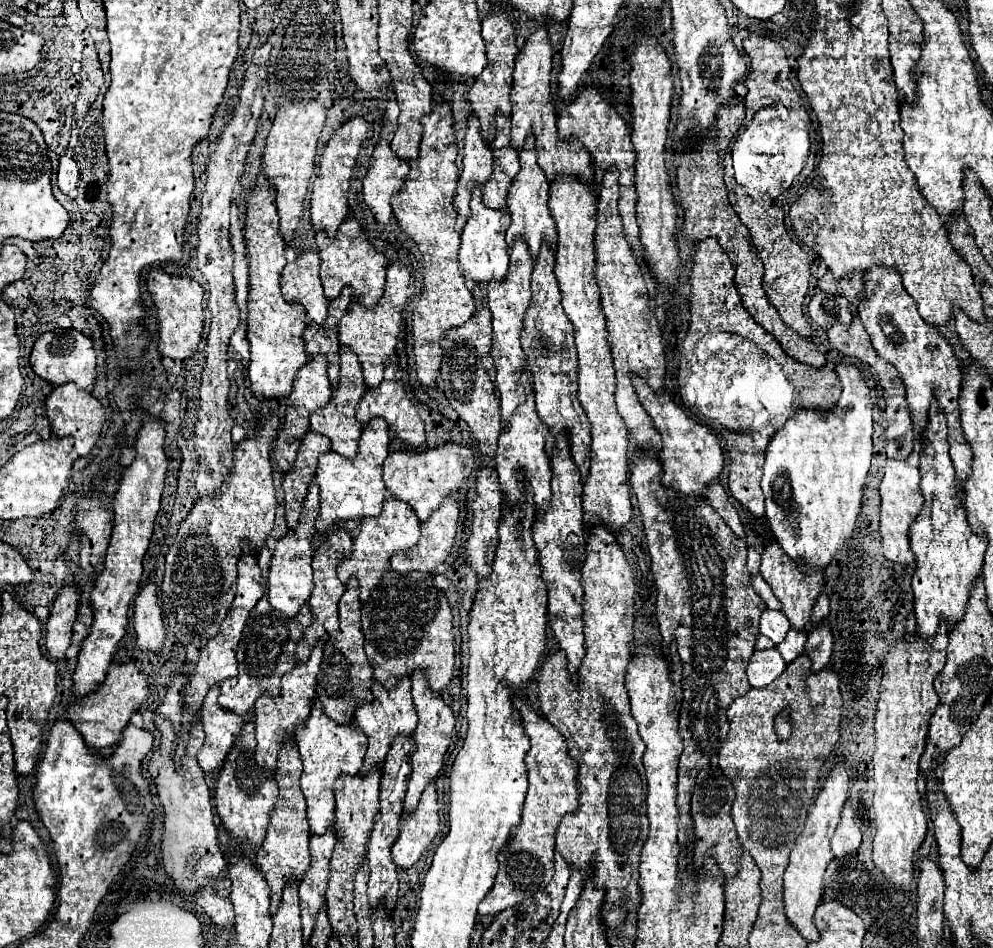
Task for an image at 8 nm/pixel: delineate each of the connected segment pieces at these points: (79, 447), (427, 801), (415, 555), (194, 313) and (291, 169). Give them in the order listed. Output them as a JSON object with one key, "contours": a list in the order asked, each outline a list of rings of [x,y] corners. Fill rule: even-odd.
{"contours":[[[[73,383],[59,385],[45,399],[45,409],[47,409],[47,417],[51,421],[51,429],[53,429],[55,435],[59,435],[59,437],[67,437],[67,435],[75,437],[77,455],[83,457],[95,447],[95,443],[99,439],[99,431],[101,431],[103,421],[105,421],[105,409],[91,393],[77,389]]],[[[435,785],[423,791],[415,813],[403,815],[399,823],[399,839],[393,845],[393,861],[399,869],[413,867],[421,855],[427,851],[431,841],[439,831],[439,809]]],[[[449,497],[439,509],[435,509],[427,523],[421,525],[421,539],[417,547],[407,553],[397,553],[391,559],[391,567],[405,575],[407,571],[425,571],[433,573],[437,565],[445,563],[449,557],[459,523],[459,509]]],[[[151,271],[147,277],[147,289],[153,297],[153,303],[157,307],[157,319],[159,319],[159,353],[163,357],[169,357],[173,361],[185,361],[191,355],[195,355],[197,345],[201,341],[203,333],[203,287],[191,279],[173,277],[165,271]]],[[[317,101],[305,103],[283,103],[277,109],[273,127],[265,141],[263,153],[263,173],[271,187],[275,189],[275,205],[279,213],[279,231],[287,245],[292,246],[295,239],[295,229],[303,215],[303,199],[309,187],[309,179],[315,167],[317,143],[325,123],[325,107]]]]}

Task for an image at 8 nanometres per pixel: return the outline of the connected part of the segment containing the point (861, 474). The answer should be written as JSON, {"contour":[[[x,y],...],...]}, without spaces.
{"contour":[[[841,365],[841,383],[843,393],[829,415],[821,415],[817,411],[799,411],[785,423],[783,429],[773,435],[765,453],[761,489],[765,493],[767,521],[781,549],[805,575],[825,571],[831,565],[831,559],[837,555],[839,547],[843,547],[843,543],[847,543],[847,539],[851,539],[855,533],[863,503],[863,485],[871,465],[873,417],[869,389],[857,367]]]}

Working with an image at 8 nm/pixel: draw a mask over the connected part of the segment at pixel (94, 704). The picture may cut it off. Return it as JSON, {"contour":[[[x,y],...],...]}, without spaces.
{"contour":[[[131,663],[111,665],[103,685],[95,693],[73,703],[67,715],[71,717],[77,731],[83,735],[85,743],[93,749],[101,749],[121,741],[123,729],[129,725],[129,719],[133,717],[133,713],[137,713],[145,705],[147,697],[149,697],[149,685],[145,677]]]}

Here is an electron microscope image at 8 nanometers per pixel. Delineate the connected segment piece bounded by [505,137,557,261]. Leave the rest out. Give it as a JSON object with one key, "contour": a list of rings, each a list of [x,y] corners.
{"contour":[[[529,137],[523,145],[523,149],[519,151],[519,163],[521,163],[521,171],[517,173],[517,177],[513,179],[513,185],[509,189],[507,195],[507,209],[511,213],[511,225],[505,233],[505,241],[509,247],[515,245],[517,237],[523,237],[523,241],[529,247],[531,259],[535,261],[543,241],[547,241],[547,245],[551,249],[557,247],[557,231],[555,231],[555,221],[551,217],[549,211],[549,181],[543,175],[543,171],[537,165],[537,155],[535,155],[535,139]]]}

